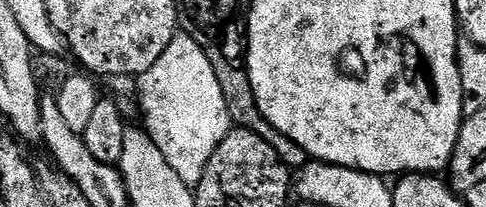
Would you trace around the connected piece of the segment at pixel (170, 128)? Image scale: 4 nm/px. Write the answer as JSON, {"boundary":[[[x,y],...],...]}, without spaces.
{"boundary":[[[177,33],[173,41],[169,41],[169,49],[161,53],[157,65],[146,71],[144,75],[138,76],[139,103],[143,106],[142,126],[149,137],[161,149],[165,161],[173,168],[173,173],[185,181],[185,185],[192,189],[198,188],[203,170],[209,165],[209,157],[225,141],[225,137],[233,130],[233,124],[229,117],[229,109],[225,105],[225,97],[221,93],[221,85],[217,81],[217,73],[213,73],[213,65],[207,54],[193,41],[191,35]]]}

